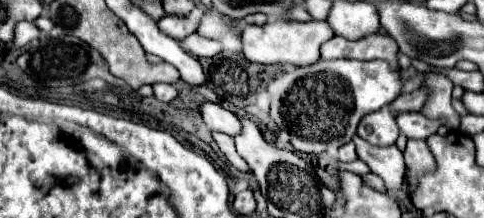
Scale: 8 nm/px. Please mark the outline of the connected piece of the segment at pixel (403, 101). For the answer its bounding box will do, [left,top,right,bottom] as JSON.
[391,87,427,113]

